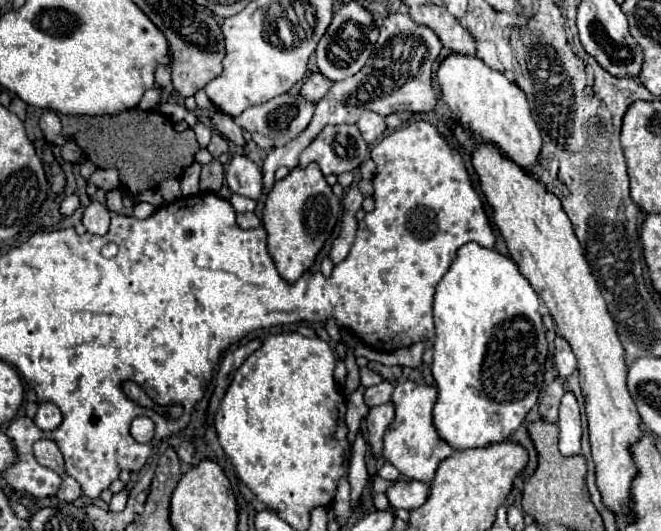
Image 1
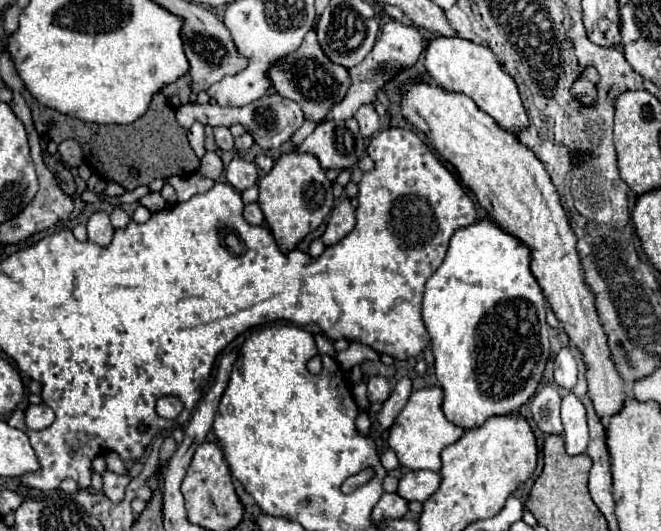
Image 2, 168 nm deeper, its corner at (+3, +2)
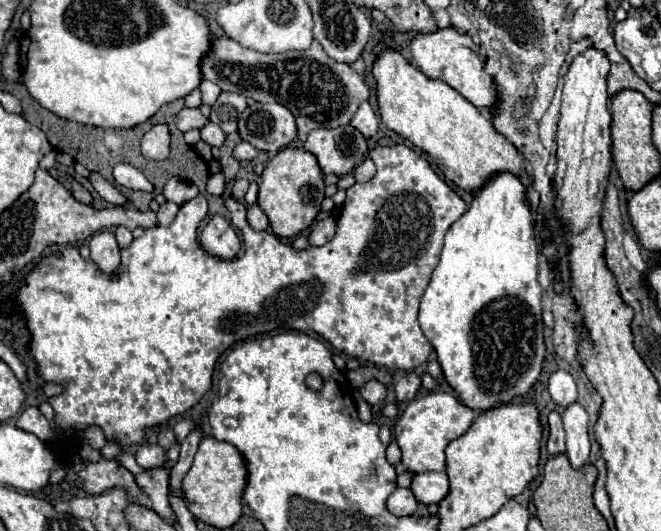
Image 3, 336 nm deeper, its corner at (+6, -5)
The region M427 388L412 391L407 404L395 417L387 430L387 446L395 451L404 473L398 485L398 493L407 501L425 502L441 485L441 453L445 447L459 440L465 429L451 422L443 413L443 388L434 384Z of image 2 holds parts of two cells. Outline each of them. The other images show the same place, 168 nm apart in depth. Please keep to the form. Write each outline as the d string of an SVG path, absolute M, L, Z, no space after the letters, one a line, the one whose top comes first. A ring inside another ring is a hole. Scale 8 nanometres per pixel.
M434 384L427 388L412 391L407 404L395 417L394 423L387 430L387 446L395 451L403 470L431 470L440 472L442 467L441 453L445 447L459 440L465 429L451 422L443 413L443 388Z
M428 469L404 471L398 485L398 493L407 501L425 502L441 485L440 472Z

